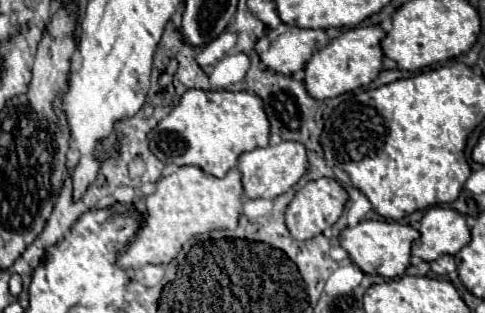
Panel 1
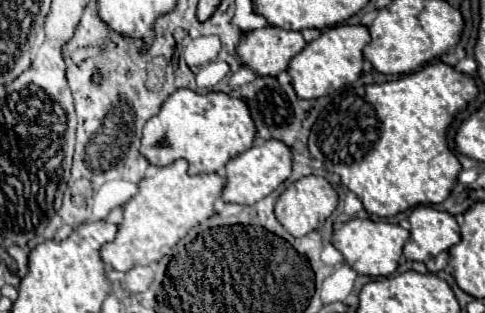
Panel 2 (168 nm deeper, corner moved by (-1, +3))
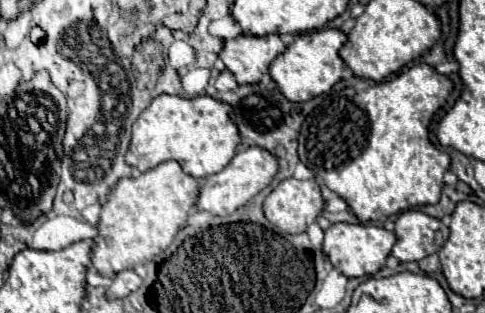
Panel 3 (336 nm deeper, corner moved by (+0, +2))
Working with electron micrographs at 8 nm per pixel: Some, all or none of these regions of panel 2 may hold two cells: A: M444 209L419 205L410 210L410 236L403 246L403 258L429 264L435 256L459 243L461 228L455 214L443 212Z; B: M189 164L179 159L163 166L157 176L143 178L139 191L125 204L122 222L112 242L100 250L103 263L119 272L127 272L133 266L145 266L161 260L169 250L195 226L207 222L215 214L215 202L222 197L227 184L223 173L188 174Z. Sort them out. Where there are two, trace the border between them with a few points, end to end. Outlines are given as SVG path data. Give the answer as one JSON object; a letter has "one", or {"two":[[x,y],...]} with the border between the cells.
{"A":"one","B":"one"}

